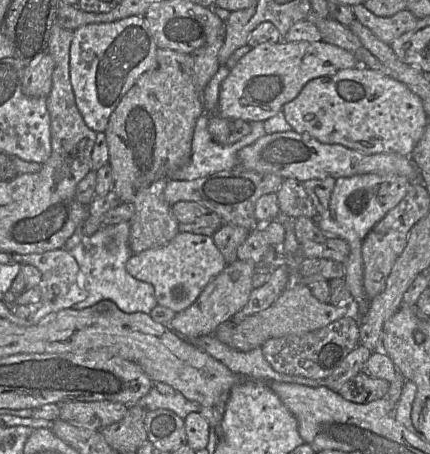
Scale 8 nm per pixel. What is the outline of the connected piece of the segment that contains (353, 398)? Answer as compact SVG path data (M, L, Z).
M362 371L347 381L337 392L344 399L358 404L367 404L386 397L390 383L367 376Z

